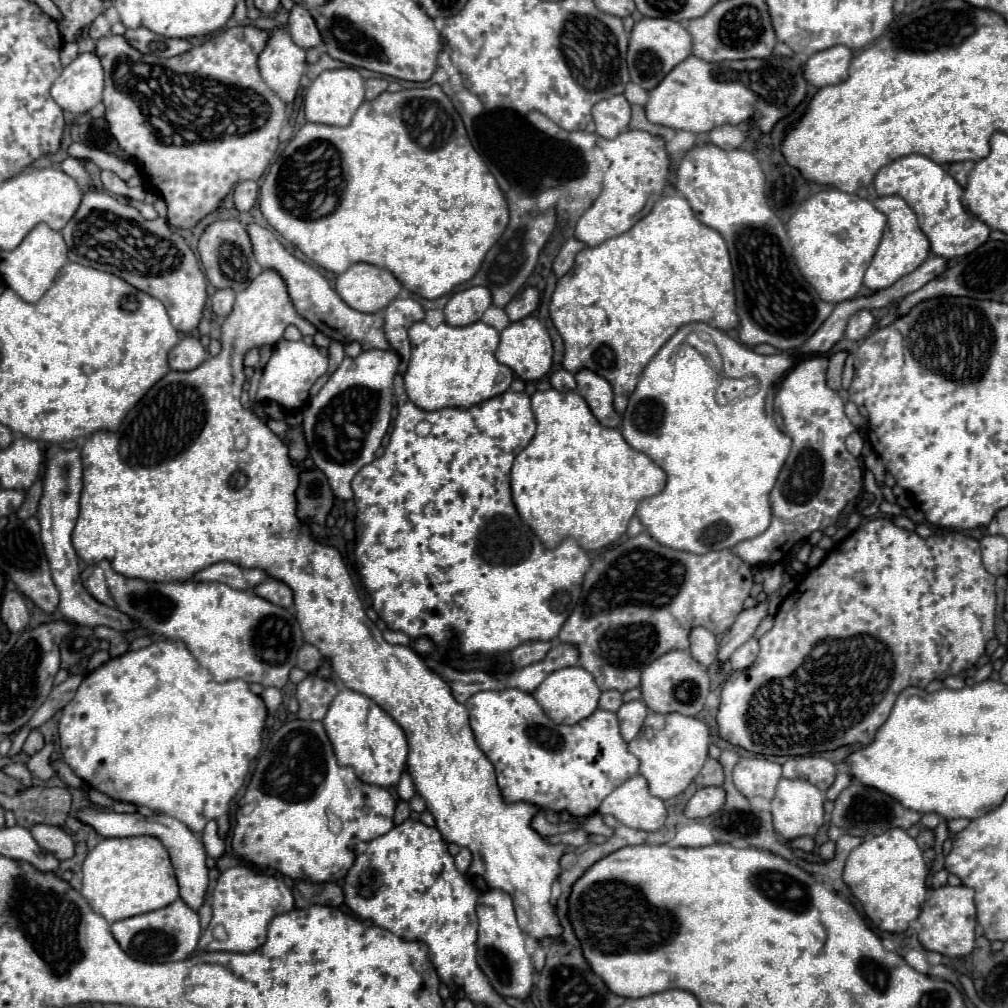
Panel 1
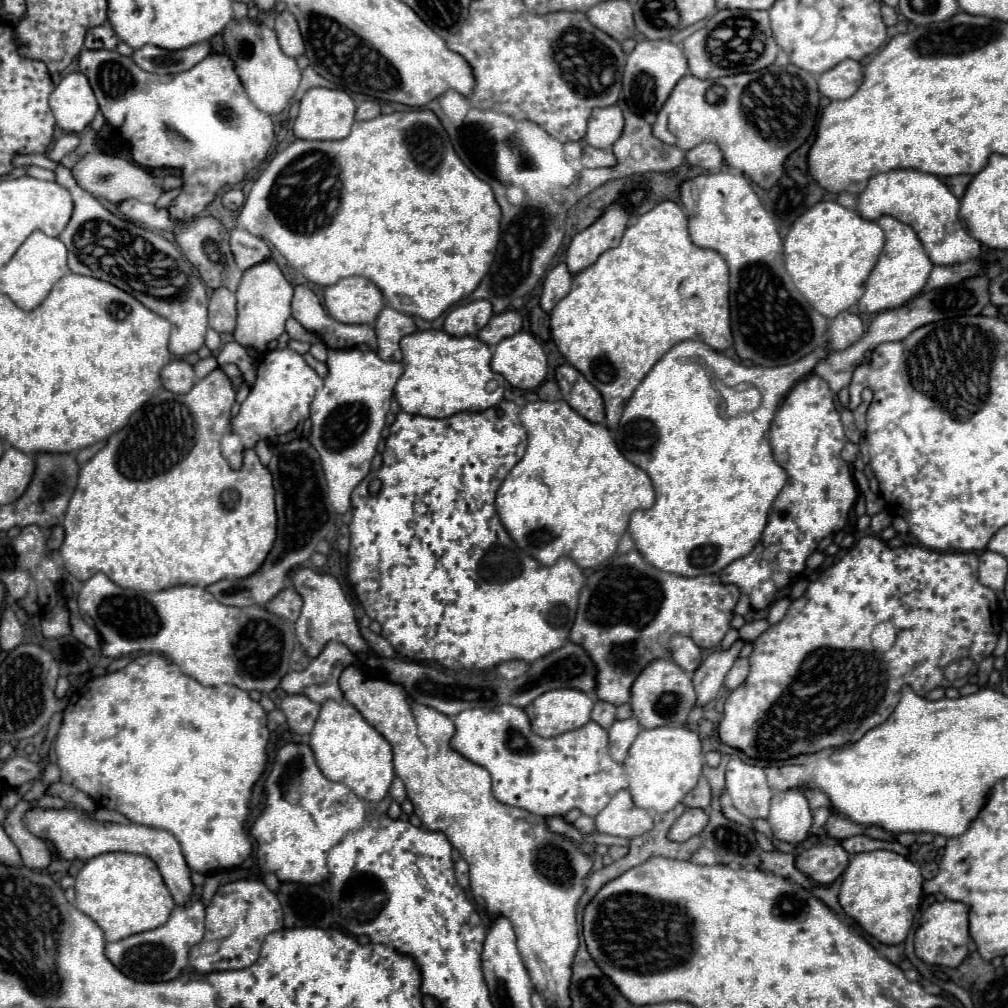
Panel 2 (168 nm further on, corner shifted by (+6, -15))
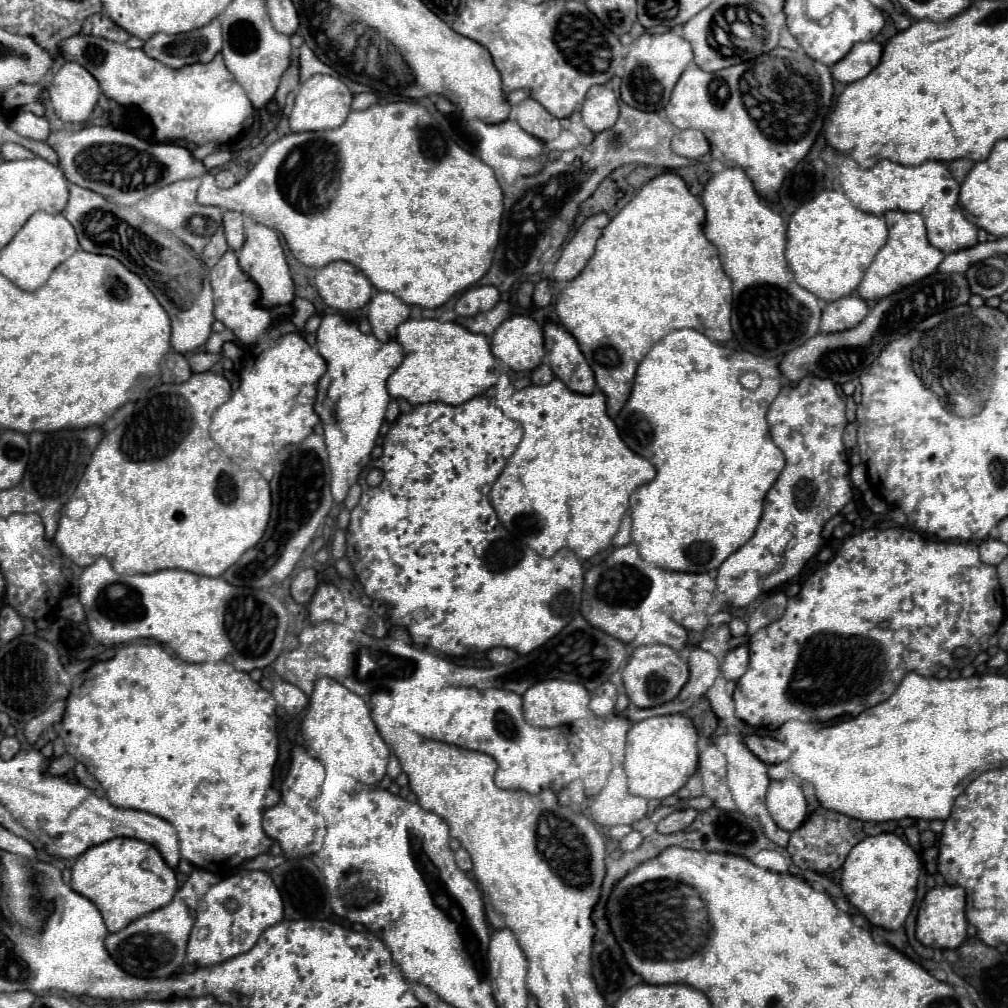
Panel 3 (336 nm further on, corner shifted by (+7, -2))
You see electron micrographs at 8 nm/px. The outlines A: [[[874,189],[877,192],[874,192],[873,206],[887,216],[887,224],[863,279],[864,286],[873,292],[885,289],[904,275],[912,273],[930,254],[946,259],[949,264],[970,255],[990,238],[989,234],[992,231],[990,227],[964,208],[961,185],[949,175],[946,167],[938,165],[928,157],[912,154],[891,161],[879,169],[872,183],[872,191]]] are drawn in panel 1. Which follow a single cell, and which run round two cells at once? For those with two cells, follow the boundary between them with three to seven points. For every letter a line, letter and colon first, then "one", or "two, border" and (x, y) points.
A: two, border (875, 196), (897, 194), (908, 205), (917, 219), (920, 230), (928, 241), (930, 253)

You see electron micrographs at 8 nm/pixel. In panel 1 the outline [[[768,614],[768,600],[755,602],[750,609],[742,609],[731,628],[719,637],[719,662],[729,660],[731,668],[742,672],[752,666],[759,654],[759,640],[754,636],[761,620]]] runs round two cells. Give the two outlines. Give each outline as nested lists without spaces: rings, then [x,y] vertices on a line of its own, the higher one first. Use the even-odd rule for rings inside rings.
[[[768,600],[755,602],[750,609],[742,609],[731,628],[724,636],[719,637],[718,646],[719,662],[729,660],[733,652],[744,645],[746,641],[754,637],[755,630],[761,624],[761,620],[768,614]]]
[[[755,636],[751,637],[744,645],[737,648],[729,658],[731,668],[738,672],[742,672],[741,669],[744,669],[745,671],[748,670],[757,659],[759,650],[759,640],[757,640]]]

